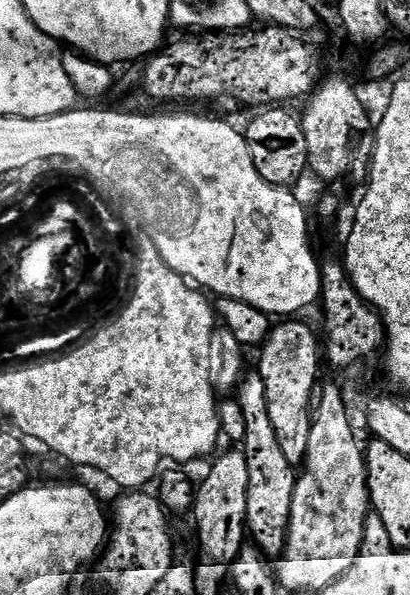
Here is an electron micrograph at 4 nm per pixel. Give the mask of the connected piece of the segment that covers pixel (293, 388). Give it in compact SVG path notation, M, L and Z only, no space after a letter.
M284 320L271 329L261 349L258 373L266 385L266 402L278 444L286 460L301 467L309 448L312 388L318 385L318 340L311 328L300 320Z

